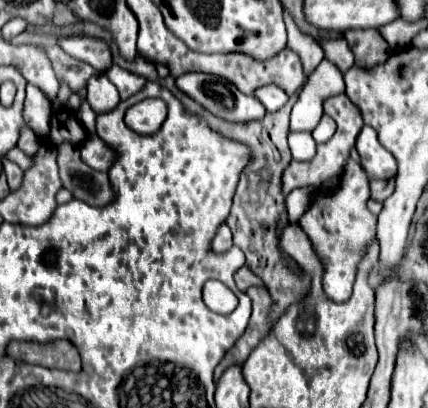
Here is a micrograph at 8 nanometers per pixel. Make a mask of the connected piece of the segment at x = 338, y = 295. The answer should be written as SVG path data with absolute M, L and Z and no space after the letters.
M348 159L342 173L338 175L336 189L318 189L312 195L308 211L300 217L300 227L308 235L314 253L322 263L322 289L332 301L346 301L352 295L352 285L358 273L360 261L366 257L368 247L376 233L376 215L368 211L366 203L370 199L368 179L362 167Z

